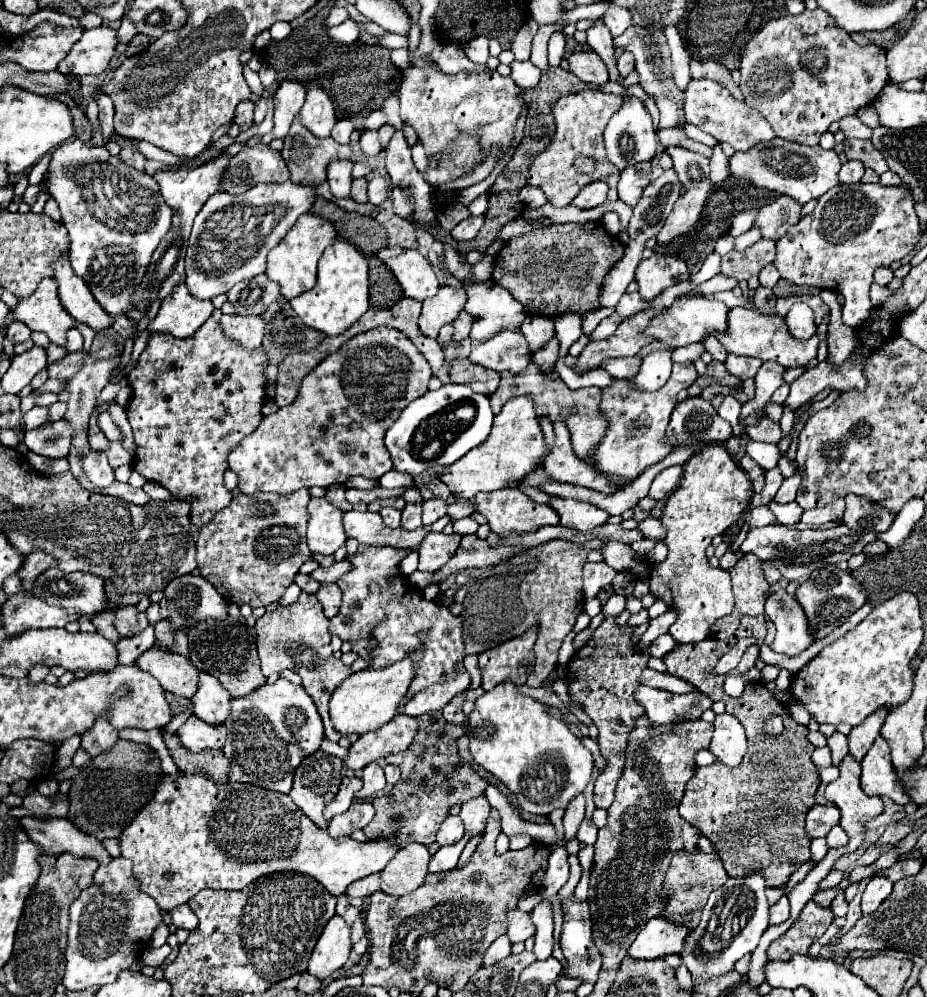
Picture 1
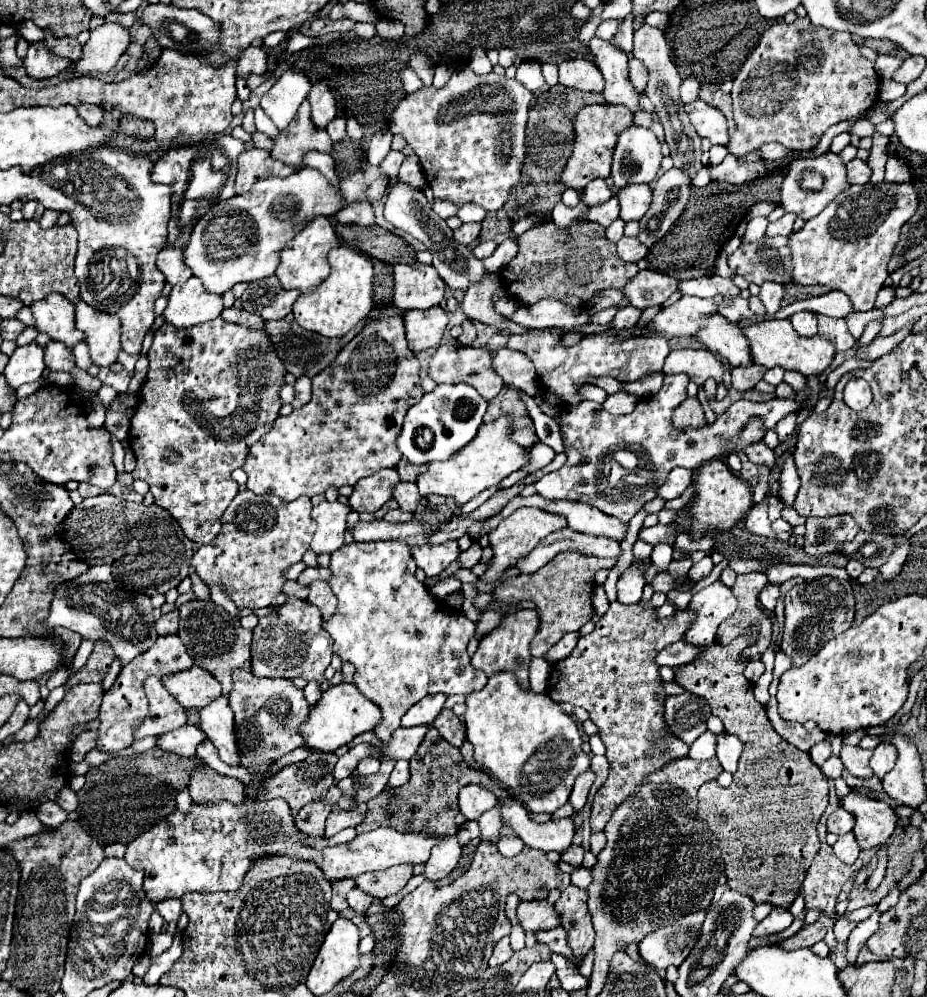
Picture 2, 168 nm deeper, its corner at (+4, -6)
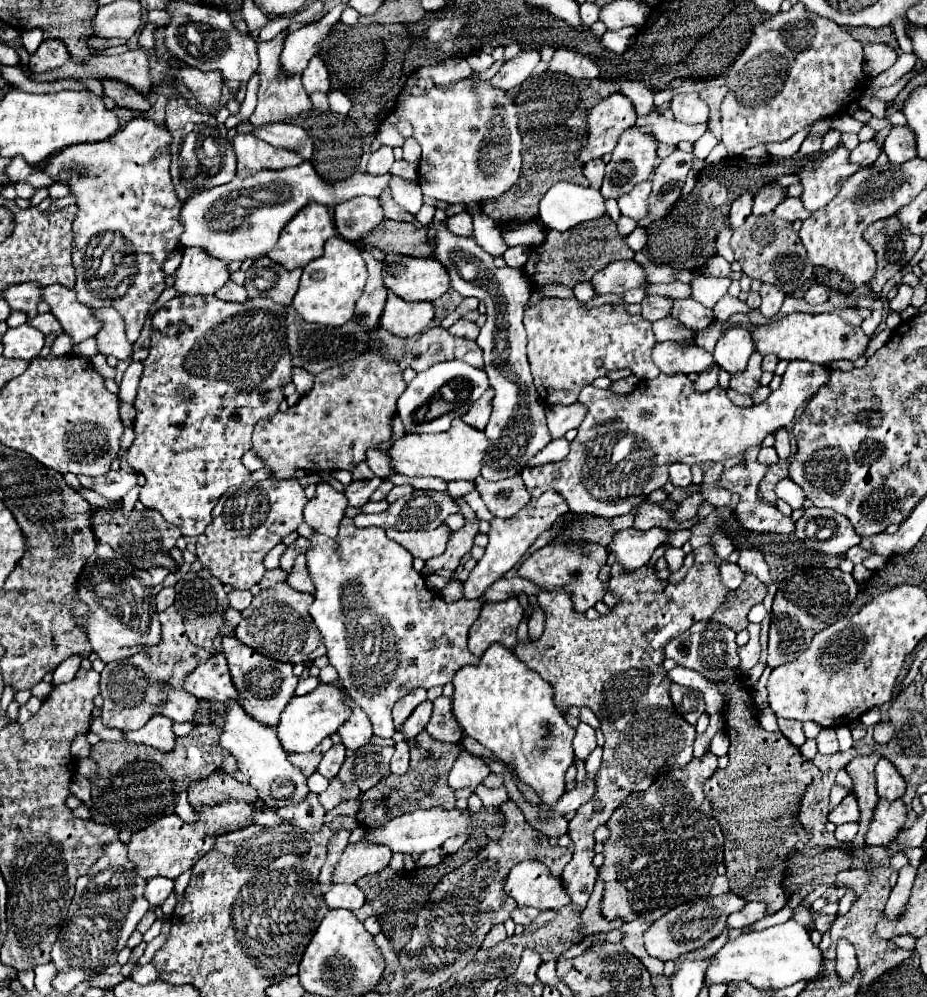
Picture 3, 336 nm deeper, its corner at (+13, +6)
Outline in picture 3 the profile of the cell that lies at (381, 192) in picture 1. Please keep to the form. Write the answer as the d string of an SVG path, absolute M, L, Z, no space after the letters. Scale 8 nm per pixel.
M383 145L383 147L379 147L379 149L371 155L371 159L369 159L369 163L367 163L367 173L385 175L385 173L389 173L393 161L395 161L395 157L393 157L393 147Z

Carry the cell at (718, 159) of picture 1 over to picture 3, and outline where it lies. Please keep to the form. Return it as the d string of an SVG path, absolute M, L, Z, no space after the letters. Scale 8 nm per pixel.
M705 131L703 137L699 137L699 139L693 143L693 155L695 155L697 159L705 159L717 143L719 143L719 141L713 137L713 133L711 133L711 131Z

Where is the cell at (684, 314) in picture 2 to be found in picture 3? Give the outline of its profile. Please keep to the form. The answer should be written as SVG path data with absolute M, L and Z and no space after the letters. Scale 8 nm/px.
M697 277L693 279L691 287L693 287L693 299L699 301L703 307L713 309L715 303L727 293L729 285L731 285L731 277Z

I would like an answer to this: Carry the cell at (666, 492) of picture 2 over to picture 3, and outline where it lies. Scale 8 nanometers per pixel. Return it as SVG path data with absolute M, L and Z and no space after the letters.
M675 463L669 469L669 481L675 487L689 487L691 485L691 467L683 465L683 463Z

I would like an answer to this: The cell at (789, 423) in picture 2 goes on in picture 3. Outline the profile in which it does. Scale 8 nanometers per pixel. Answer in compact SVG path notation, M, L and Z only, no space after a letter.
M779 429L779 433L775 433L775 449L777 449L777 455L781 461L785 461L791 453L791 443L789 443L789 435L785 429Z

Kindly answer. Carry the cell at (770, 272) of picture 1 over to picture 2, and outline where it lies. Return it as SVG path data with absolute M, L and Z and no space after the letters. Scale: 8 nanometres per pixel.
M766 281L762 287L760 287L760 301L764 303L766 307L766 313L772 317L778 309L780 309L780 301L782 301L782 295L784 295L784 287L780 283L774 283L774 281Z

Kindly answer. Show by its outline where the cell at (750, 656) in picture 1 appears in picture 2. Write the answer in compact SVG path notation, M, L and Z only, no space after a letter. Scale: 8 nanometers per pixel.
M750 627L744 635L738 635L730 645L710 645L704 647L702 653L690 661L690 665L682 665L676 669L674 681L686 691L704 697L712 707L712 713L718 715L728 733L736 733L744 743L744 753L734 773L734 781L730 787L720 787L716 781L708 781L698 789L698 811L696 817L704 821L710 831L718 837L718 845L722 851L724 873L728 877L728 887L752 897L756 903L770 903L774 907L790 907L796 899L804 875L812 865L814 855L820 849L816 823L828 805L828 781L820 773L818 765L806 751L784 741L772 727L766 717L766 711L760 703L756 703L752 685L744 677L746 663L740 661L742 649L752 645L758 639L758 629Z

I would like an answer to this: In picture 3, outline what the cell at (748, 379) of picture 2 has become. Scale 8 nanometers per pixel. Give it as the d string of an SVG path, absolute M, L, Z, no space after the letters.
M755 351L749 357L749 365L743 373L739 373L739 377L731 377L731 389L743 395L751 395L761 383L761 355Z

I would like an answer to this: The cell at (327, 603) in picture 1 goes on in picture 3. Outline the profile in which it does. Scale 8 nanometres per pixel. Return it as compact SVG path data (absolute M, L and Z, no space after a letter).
M297 555L295 557L295 565L291 569L291 573L287 575L287 583L299 591L305 591L305 593L315 593L315 585L309 577L309 571L307 571L307 565L305 565L305 555Z

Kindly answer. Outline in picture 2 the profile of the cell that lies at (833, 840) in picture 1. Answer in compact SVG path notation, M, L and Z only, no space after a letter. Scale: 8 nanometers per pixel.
M852 833L840 835L832 849L834 849L834 853L836 853L844 863L848 863L848 865L852 865L852 863L858 859L858 853L860 853L860 847L856 845L856 839L852 837Z

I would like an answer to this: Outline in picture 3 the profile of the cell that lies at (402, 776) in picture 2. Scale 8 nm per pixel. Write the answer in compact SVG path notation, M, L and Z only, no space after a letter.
M399 741L395 745L395 755L391 759L391 773L405 775L409 769L409 745L407 741Z

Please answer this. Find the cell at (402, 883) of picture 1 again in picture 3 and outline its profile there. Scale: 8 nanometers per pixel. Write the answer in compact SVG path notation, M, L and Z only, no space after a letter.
M373 841L349 843L335 865L333 883L355 883L357 879L383 871L391 861L391 849Z

